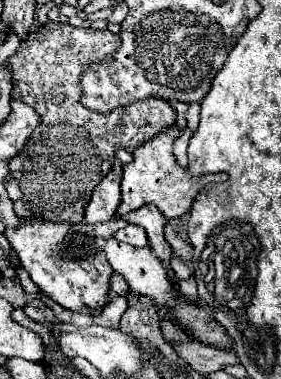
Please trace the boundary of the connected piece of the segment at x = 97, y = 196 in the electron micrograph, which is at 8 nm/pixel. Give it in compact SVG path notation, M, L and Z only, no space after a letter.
M116 159L110 173L98 183L92 193L90 203L86 205L84 221L90 225L110 221L120 203L120 177L122 177L122 163Z

